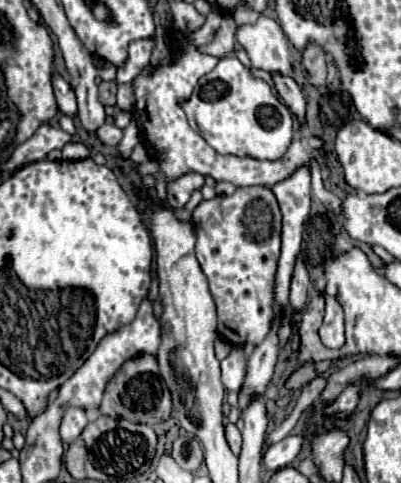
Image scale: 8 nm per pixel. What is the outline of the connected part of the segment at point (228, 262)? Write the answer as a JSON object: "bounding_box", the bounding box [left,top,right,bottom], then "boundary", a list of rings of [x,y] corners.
{"bounding_box":[192,187,282,347],"boundary":[[[238,187],[232,195],[216,195],[212,199],[202,199],[192,211],[192,225],[196,229],[196,257],[202,271],[208,277],[210,293],[218,307],[218,333],[234,347],[244,347],[246,343],[260,345],[268,335],[274,313],[274,277],[280,257],[280,231],[282,213],[270,187]]]}

